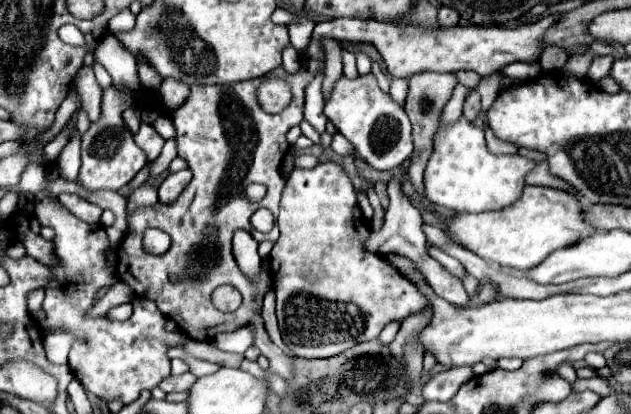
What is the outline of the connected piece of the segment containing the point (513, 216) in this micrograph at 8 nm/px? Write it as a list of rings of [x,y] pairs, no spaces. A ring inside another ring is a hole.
[[[526,186],[522,196],[500,210],[470,214],[462,212],[446,220],[448,236],[484,260],[498,262],[504,268],[530,270],[558,248],[576,244],[594,230],[582,220],[582,208],[574,196],[542,186]]]

